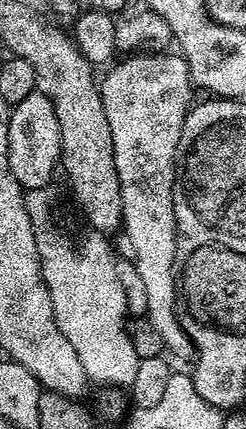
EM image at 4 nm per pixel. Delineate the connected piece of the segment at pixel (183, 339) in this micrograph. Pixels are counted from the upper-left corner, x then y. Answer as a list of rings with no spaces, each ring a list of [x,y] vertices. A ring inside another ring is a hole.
[[[152,52],[133,54],[125,58],[125,61],[112,65],[111,69],[104,80],[100,81],[99,89],[101,91],[101,99],[103,100],[104,111],[107,114],[107,122],[111,125],[112,148],[115,156],[116,171],[119,172],[120,194],[123,200],[122,212],[122,229],[123,234],[126,234],[127,240],[133,250],[131,254],[132,261],[135,262],[139,276],[142,277],[143,285],[147,292],[147,312],[144,317],[147,319],[147,324],[151,328],[155,328],[155,332],[159,332],[161,345],[166,351],[169,350],[177,358],[186,358],[186,360],[194,357],[193,341],[189,336],[183,324],[179,313],[179,299],[177,297],[177,282],[176,282],[176,264],[177,264],[177,225],[175,224],[174,212],[174,180],[176,178],[176,156],[178,142],[182,136],[182,128],[185,123],[185,118],[191,109],[193,100],[191,100],[191,92],[193,93],[193,85],[190,80],[190,72],[186,66],[184,58],[178,53],[173,52]]]

